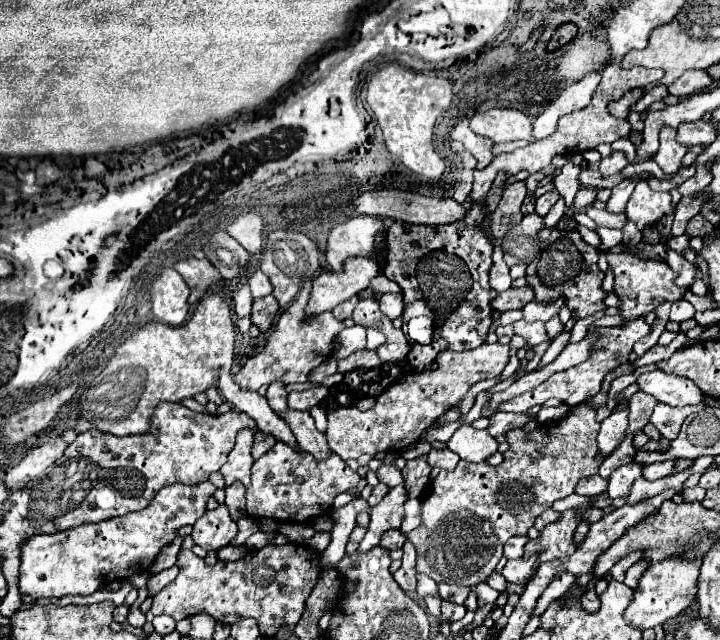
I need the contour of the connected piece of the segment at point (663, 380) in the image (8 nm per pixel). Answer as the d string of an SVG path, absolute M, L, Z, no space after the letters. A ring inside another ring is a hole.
M664 370L644 372L638 376L638 386L642 392L652 394L658 402L670 406L688 406L698 404L704 398L704 392L684 376L674 376Z

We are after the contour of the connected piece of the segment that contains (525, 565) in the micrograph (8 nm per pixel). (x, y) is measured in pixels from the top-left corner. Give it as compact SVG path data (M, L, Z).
M534 554L534 556L530 556L530 558L516 558L516 560L508 560L506 562L506 566L504 566L504 570L502 570L502 574L506 576L506 580L508 582L512 582L512 584L518 584L518 586L526 586L528 584L528 580L530 580L530 576L534 574L534 566L538 564L538 556Z

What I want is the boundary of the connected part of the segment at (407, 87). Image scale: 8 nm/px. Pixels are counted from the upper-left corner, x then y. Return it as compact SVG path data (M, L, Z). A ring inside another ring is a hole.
M392 62L380 68L372 76L368 84L368 94L366 94L366 102L370 104L374 116L378 118L378 124L382 126L386 148L392 154L396 154L402 160L402 164L408 166L412 172L430 180L438 180L446 170L444 160L436 154L432 146L432 132L434 132L436 120L446 110L450 110L452 100L454 100L452 82L440 76L426 76L426 74L408 70L398 62ZM402 106L406 110L406 118L402 116Z

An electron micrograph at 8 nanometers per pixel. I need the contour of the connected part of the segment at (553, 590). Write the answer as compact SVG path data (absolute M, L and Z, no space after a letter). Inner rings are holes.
M570 574L558 576L558 580L554 580L554 584L550 584L550 588L542 594L542 600L538 600L538 608L536 608L534 614L542 614L542 612L548 608L550 602L554 602L554 600L560 598L560 596L564 596L564 592L572 586L574 580L576 580L576 578L570 576Z

